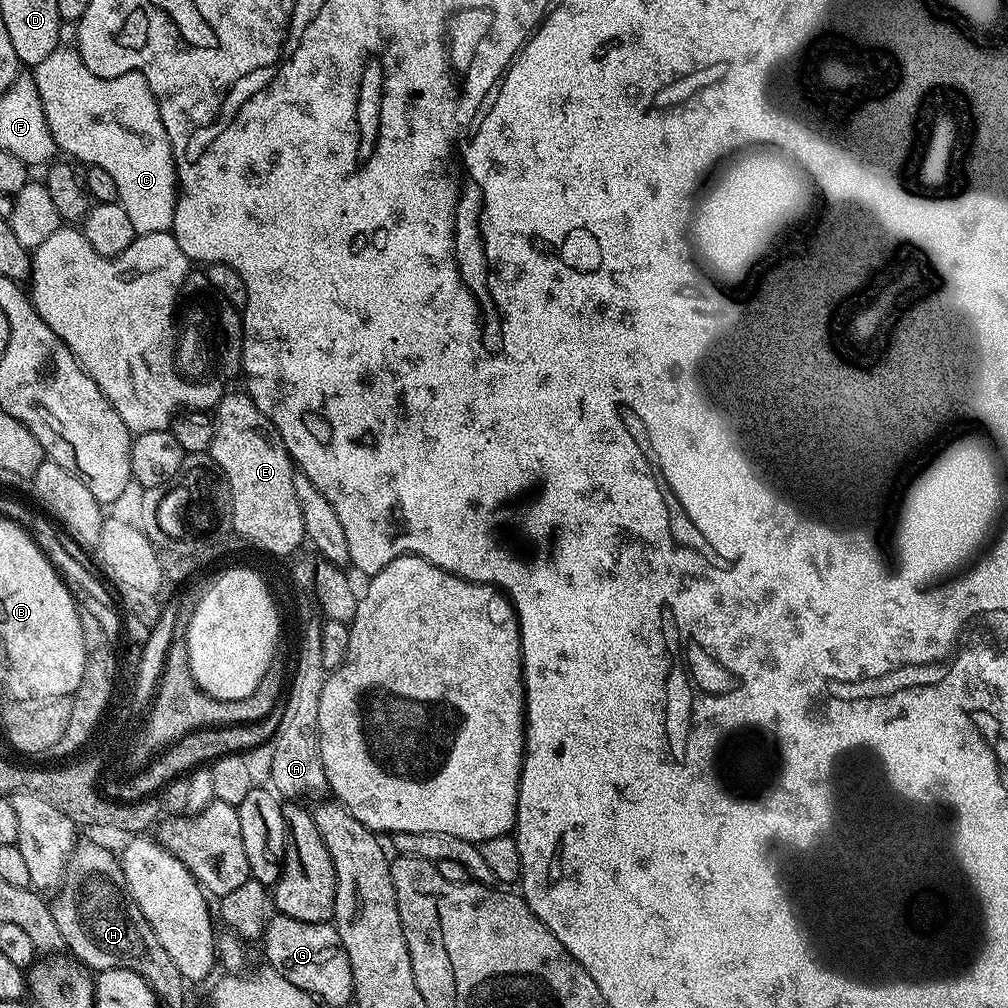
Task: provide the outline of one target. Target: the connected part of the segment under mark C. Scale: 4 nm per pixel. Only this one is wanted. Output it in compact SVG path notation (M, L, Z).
M68 22L61 23L60 43L34 68L38 98L42 98L42 110L56 147L61 153L73 156L68 157L73 161L81 160L84 166L101 167L114 178L118 203L122 210L126 210L137 236L169 231L174 222L178 185L174 154L166 126L162 126L158 102L140 72L127 72L114 78L95 76L82 62L75 42L75 27Z

